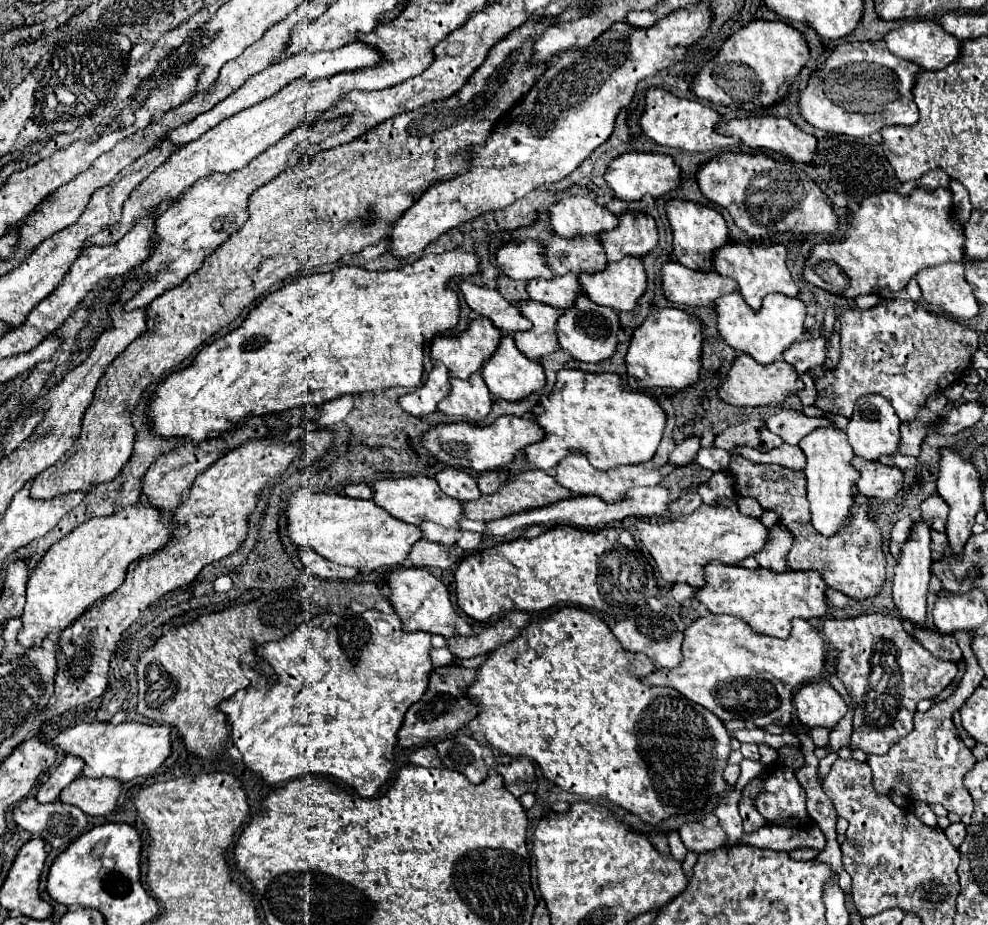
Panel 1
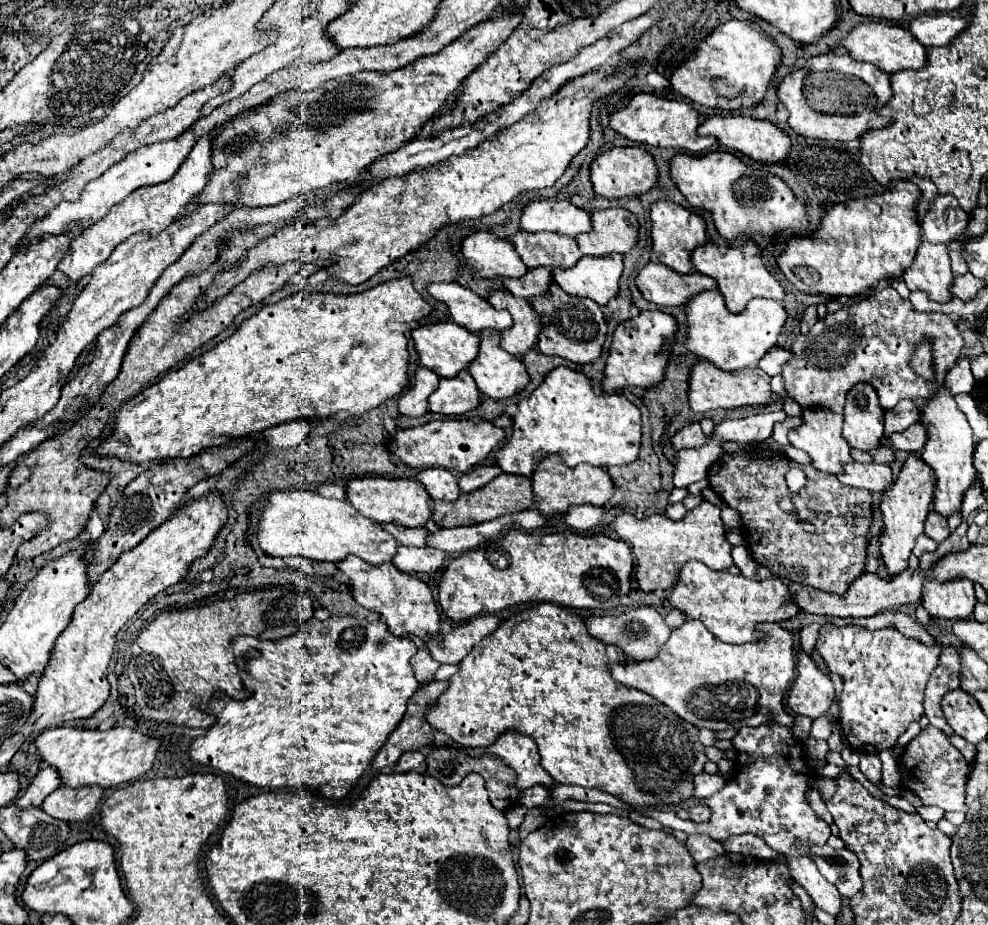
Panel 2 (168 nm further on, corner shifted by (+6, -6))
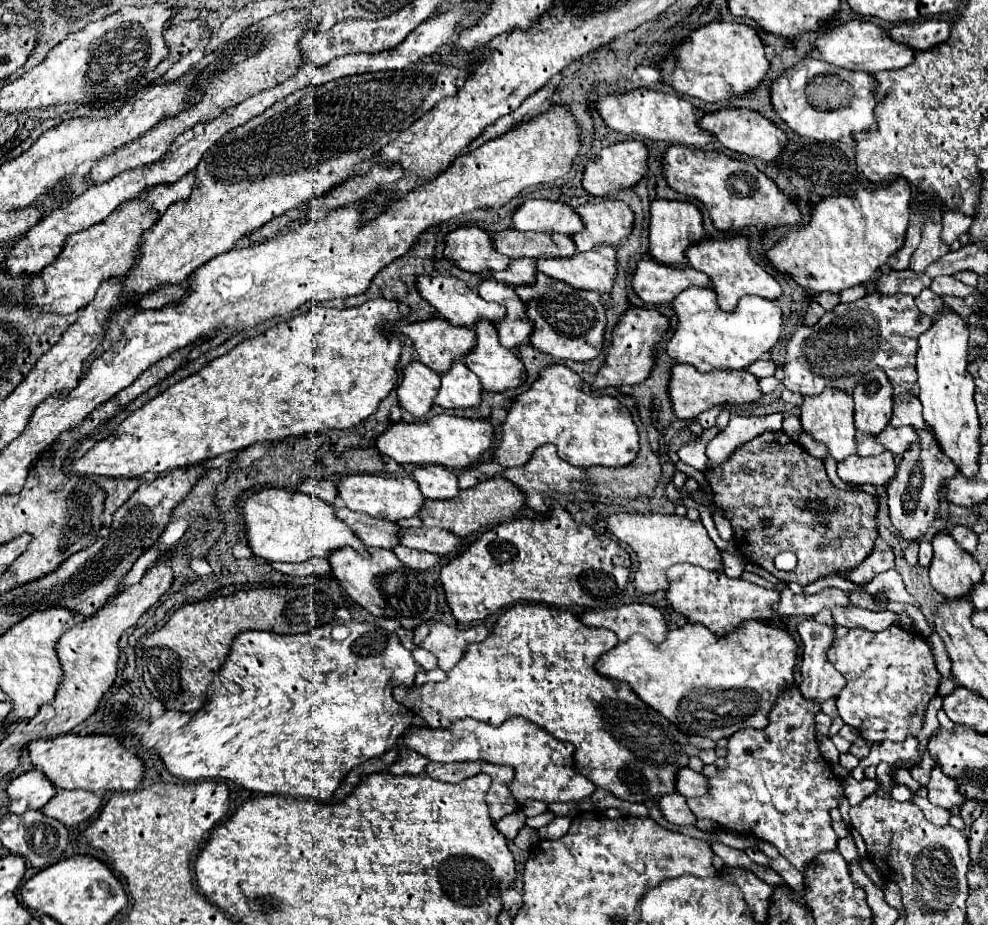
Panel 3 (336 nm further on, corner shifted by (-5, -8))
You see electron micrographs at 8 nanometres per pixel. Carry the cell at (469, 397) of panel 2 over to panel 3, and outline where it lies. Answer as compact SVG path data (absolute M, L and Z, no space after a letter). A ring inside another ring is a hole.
M455 361L455 365L441 375L441 389L435 397L435 405L443 409L473 409L481 403L481 391L475 373L461 361Z

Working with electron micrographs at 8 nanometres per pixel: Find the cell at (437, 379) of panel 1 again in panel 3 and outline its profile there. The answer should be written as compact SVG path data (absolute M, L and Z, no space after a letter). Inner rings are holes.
M419 361L409 363L403 371L403 381L397 387L401 407L413 417L425 417L433 407L439 385L439 373L431 371Z

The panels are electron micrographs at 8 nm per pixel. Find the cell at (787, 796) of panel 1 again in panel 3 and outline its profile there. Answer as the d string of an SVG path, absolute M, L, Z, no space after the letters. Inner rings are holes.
M793 685L781 697L771 709L769 715L769 727L767 729L739 729L729 737L729 753L727 753L727 765L719 769L715 777L709 777L709 793L705 797L687 799L691 811L697 815L697 819L711 819L717 825L721 825L727 831L735 831L747 837L755 837L761 841L771 843L777 847L777 851L801 873L805 873L805 867L815 863L815 857L819 853L827 853L829 849L837 849L837 833L833 831L831 815L829 811L838 808L839 797L843 797L843 781L831 771L831 765L821 757L815 741L815 713L819 711L819 705L813 701L805 701L799 693L799 689Z

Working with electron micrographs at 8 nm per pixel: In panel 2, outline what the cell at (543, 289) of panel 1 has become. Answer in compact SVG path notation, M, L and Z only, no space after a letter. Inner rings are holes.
M534 267L528 269L526 275L516 277L516 279L500 279L504 289L510 291L516 297L524 297L524 299L532 299L536 295L544 295L548 293L548 285L552 281L550 277L550 269L548 267Z

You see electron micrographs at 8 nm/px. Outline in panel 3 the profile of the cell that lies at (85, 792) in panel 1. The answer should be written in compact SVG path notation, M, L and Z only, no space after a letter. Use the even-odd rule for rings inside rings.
M57 791L57 795L43 807L47 817L61 821L63 825L77 825L87 821L101 807L101 795L91 791Z

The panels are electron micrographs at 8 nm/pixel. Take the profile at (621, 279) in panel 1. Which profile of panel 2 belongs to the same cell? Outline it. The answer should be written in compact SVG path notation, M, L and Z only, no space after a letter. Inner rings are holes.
M608 253L598 257L584 257L576 265L552 269L552 281L568 295L588 297L598 305L606 305L618 293L618 279L622 275L622 255Z

